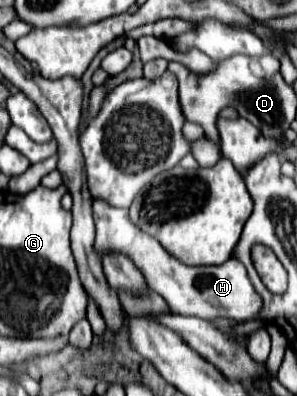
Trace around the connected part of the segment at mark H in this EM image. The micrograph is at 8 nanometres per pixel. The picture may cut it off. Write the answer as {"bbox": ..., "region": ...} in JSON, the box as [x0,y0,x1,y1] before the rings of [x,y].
{"bbox":[94,200,262,322],"region":[[[94,200],[94,224],[96,242],[94,248],[102,256],[104,252],[124,252],[128,254],[138,270],[144,274],[146,284],[156,290],[176,314],[190,314],[204,318],[208,322],[216,318],[230,318],[234,322],[258,320],[262,312],[262,298],[254,290],[246,268],[236,256],[230,256],[220,266],[186,266],[172,258],[158,240],[142,234],[138,226],[132,226],[126,208],[108,206],[106,200]]]}

